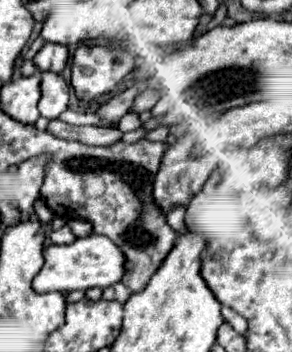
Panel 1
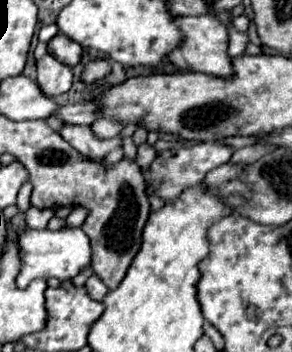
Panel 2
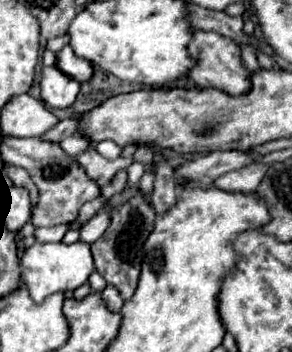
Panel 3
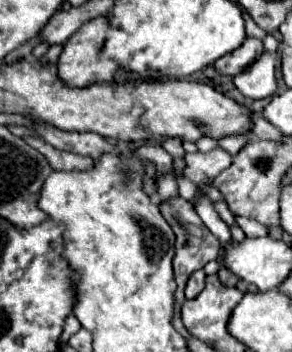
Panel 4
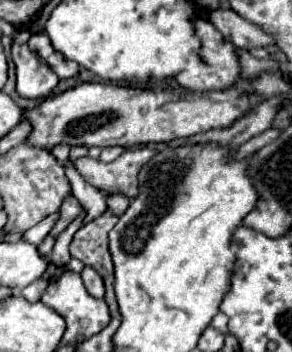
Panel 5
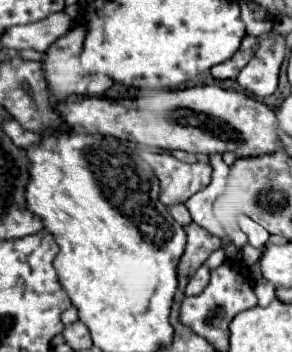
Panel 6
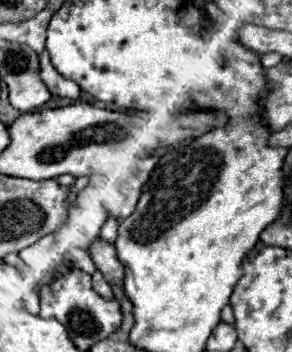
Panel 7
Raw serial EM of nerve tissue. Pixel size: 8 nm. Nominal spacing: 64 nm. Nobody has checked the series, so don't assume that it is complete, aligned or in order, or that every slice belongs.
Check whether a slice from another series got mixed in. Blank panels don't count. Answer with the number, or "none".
none

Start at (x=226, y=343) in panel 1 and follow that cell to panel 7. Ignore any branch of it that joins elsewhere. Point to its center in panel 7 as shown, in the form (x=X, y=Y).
(x=225, y=336)

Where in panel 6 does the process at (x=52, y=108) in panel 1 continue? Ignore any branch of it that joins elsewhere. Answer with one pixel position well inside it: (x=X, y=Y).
(x=260, y=77)

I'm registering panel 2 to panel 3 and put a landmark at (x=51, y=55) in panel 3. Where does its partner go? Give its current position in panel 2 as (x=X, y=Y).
(x=43, y=40)

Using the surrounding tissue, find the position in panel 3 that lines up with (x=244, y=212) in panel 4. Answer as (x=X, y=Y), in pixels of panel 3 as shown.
(x=63, y=220)

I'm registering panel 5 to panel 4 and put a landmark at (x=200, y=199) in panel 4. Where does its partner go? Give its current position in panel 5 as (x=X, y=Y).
(x=91, y=199)

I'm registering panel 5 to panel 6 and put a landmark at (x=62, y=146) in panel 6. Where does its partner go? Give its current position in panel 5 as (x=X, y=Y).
(x=229, y=146)

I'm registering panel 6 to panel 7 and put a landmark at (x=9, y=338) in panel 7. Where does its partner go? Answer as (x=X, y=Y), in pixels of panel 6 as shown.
(x=287, y=332)

